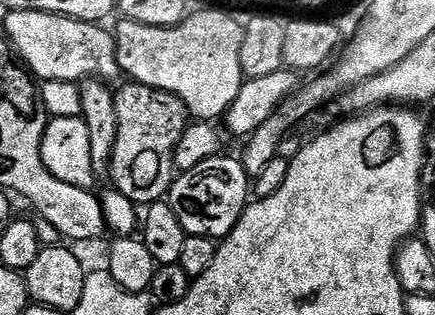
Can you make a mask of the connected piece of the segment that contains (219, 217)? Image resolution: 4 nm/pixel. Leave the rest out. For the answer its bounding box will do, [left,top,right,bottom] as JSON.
[167,154,251,241]

